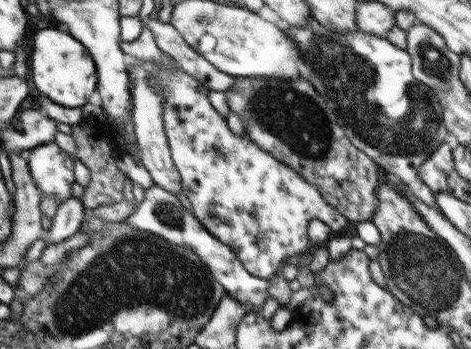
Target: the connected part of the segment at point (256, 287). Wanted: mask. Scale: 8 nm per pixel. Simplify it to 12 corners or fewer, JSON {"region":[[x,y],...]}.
{"region":[[156,185],[122,223],[192,250],[230,299],[261,313],[270,281],[248,273]]}

